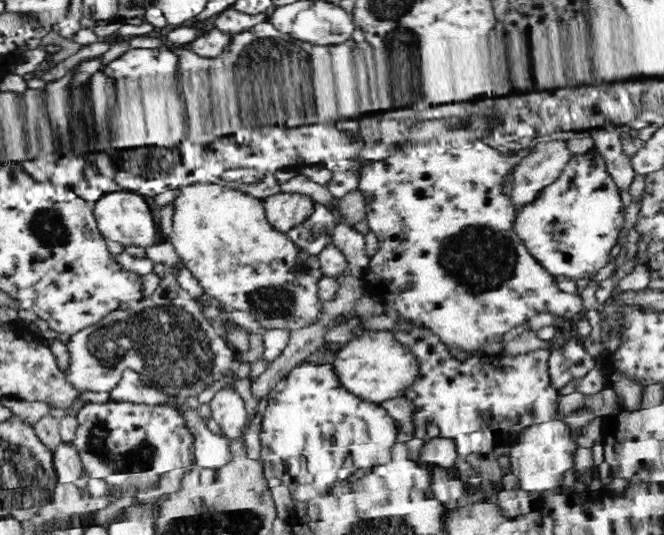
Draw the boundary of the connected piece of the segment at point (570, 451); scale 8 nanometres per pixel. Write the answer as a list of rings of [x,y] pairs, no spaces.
[[[548,420],[540,424],[533,424],[521,429],[517,440],[510,446],[509,460],[512,471],[518,476],[520,488],[527,493],[534,490],[542,493],[544,490],[562,486],[564,472],[572,468],[572,456],[576,450],[574,433],[561,420]]]

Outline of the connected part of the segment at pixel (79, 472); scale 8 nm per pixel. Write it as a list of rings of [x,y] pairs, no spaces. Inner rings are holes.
[[[61,440],[53,448],[54,464],[60,483],[75,483],[85,474],[84,465],[73,440]]]

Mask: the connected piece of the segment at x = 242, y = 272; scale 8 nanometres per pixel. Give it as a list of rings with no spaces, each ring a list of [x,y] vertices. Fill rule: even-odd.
[[[190,184],[189,186],[182,186],[177,189],[178,192],[176,192],[174,200],[170,203],[170,207],[172,207],[172,230],[168,242],[173,245],[176,254],[188,267],[193,277],[200,283],[204,292],[220,300],[226,306],[230,306],[231,310],[244,310],[254,313],[257,320],[264,327],[267,327],[267,330],[276,328],[291,328],[291,330],[294,330],[312,324],[312,320],[318,314],[318,306],[322,303],[316,297],[316,280],[324,275],[318,271],[317,258],[308,257],[306,254],[303,254],[286,235],[278,234],[276,230],[269,228],[264,218],[262,201],[252,195],[220,186],[220,184]]]

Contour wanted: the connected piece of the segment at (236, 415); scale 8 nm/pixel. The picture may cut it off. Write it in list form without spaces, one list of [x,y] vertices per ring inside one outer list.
[[[227,386],[218,390],[209,402],[211,418],[221,426],[226,438],[232,440],[240,434],[240,428],[244,426],[247,411],[244,409],[244,400],[236,392],[236,388]]]

